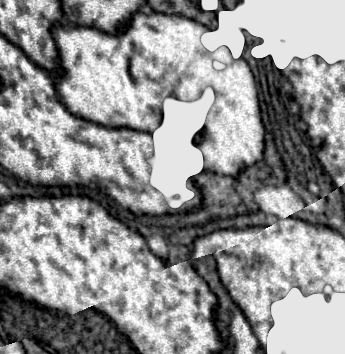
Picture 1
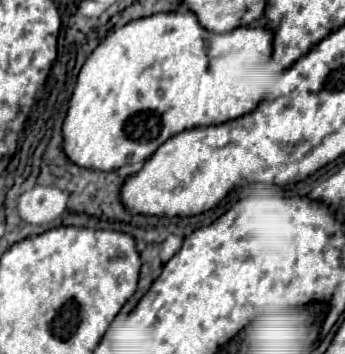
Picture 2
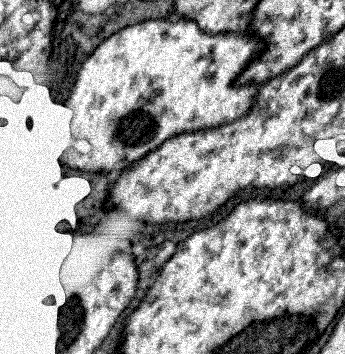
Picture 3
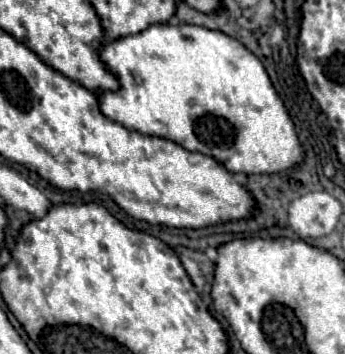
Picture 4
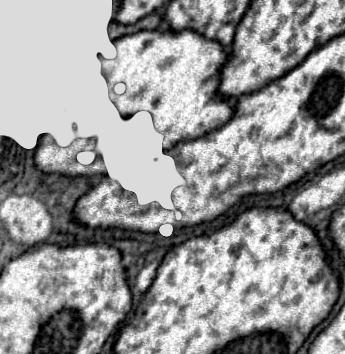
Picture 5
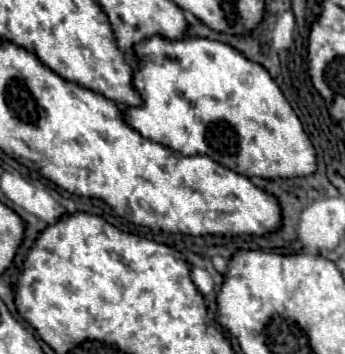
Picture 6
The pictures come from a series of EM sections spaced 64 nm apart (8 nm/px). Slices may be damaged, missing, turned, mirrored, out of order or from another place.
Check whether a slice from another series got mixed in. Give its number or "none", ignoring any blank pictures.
none

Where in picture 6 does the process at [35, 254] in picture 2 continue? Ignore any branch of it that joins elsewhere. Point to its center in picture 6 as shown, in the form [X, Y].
[296, 321]

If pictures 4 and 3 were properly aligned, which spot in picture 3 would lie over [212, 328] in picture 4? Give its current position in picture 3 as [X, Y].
[132, 328]

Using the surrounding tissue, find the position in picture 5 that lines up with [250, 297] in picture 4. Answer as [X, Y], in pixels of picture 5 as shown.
[94, 297]

